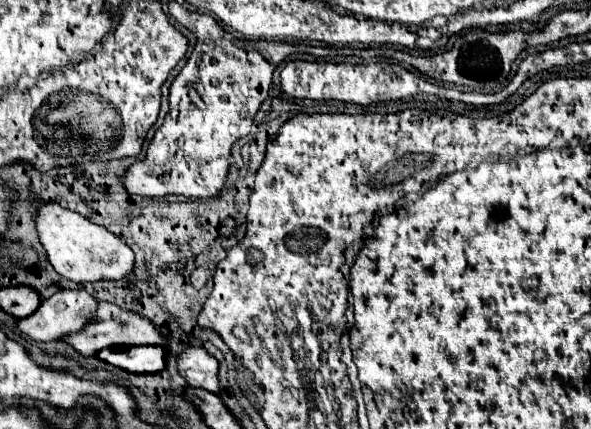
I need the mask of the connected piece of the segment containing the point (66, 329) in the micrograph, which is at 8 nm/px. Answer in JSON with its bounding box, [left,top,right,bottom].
[16,289,98,341]

